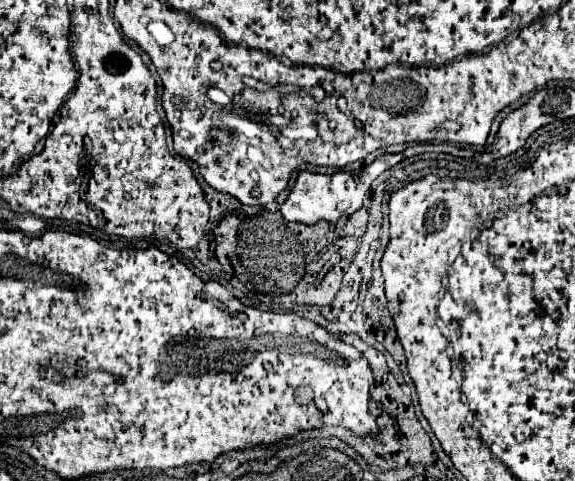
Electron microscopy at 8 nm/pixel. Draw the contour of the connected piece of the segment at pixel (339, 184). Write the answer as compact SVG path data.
M300 172L290 196L282 204L280 212L290 222L302 224L316 224L320 220L336 222L342 214L354 214L362 208L364 196L370 190L370 180L356 172L334 172L334 174L314 174L314 172Z

